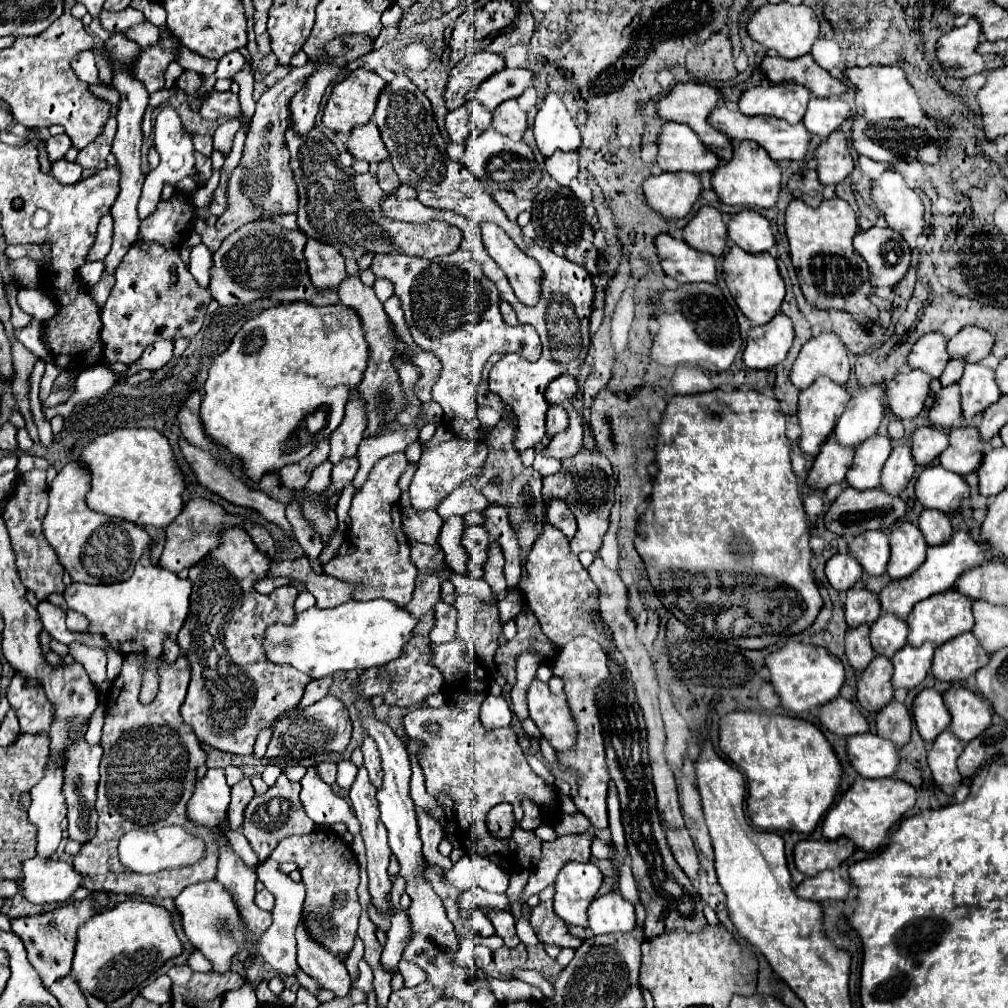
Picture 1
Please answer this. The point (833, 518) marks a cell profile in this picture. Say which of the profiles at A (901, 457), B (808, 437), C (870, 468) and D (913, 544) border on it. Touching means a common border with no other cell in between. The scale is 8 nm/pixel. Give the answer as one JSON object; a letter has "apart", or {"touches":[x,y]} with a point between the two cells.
{"A":{"touches":[889,493]},"B":"apart","C":{"touches":[863,490]},"D":{"touches":[895,524]}}

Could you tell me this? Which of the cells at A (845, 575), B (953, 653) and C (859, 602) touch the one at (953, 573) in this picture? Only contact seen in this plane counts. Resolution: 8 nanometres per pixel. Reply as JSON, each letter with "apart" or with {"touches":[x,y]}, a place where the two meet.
{"A":"apart","B":"apart","C":{"touches":[880,603]}}

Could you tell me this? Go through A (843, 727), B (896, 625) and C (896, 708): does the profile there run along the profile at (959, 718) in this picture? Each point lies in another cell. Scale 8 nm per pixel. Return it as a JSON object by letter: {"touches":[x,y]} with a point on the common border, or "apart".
{"A":"apart","B":"apart","C":"apart"}

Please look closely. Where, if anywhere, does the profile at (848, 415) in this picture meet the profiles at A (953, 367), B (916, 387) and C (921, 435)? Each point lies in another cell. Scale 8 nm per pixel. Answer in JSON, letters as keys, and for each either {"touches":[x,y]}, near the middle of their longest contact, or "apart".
{"A":"apart","B":{"touches":[887,398]},"C":"apart"}

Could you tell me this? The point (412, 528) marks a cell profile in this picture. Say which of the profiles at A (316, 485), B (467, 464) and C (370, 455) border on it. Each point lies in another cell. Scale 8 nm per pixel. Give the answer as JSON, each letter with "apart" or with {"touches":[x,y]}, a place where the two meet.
{"A":"apart","B":{"touches":[423,510]},"C":"apart"}

